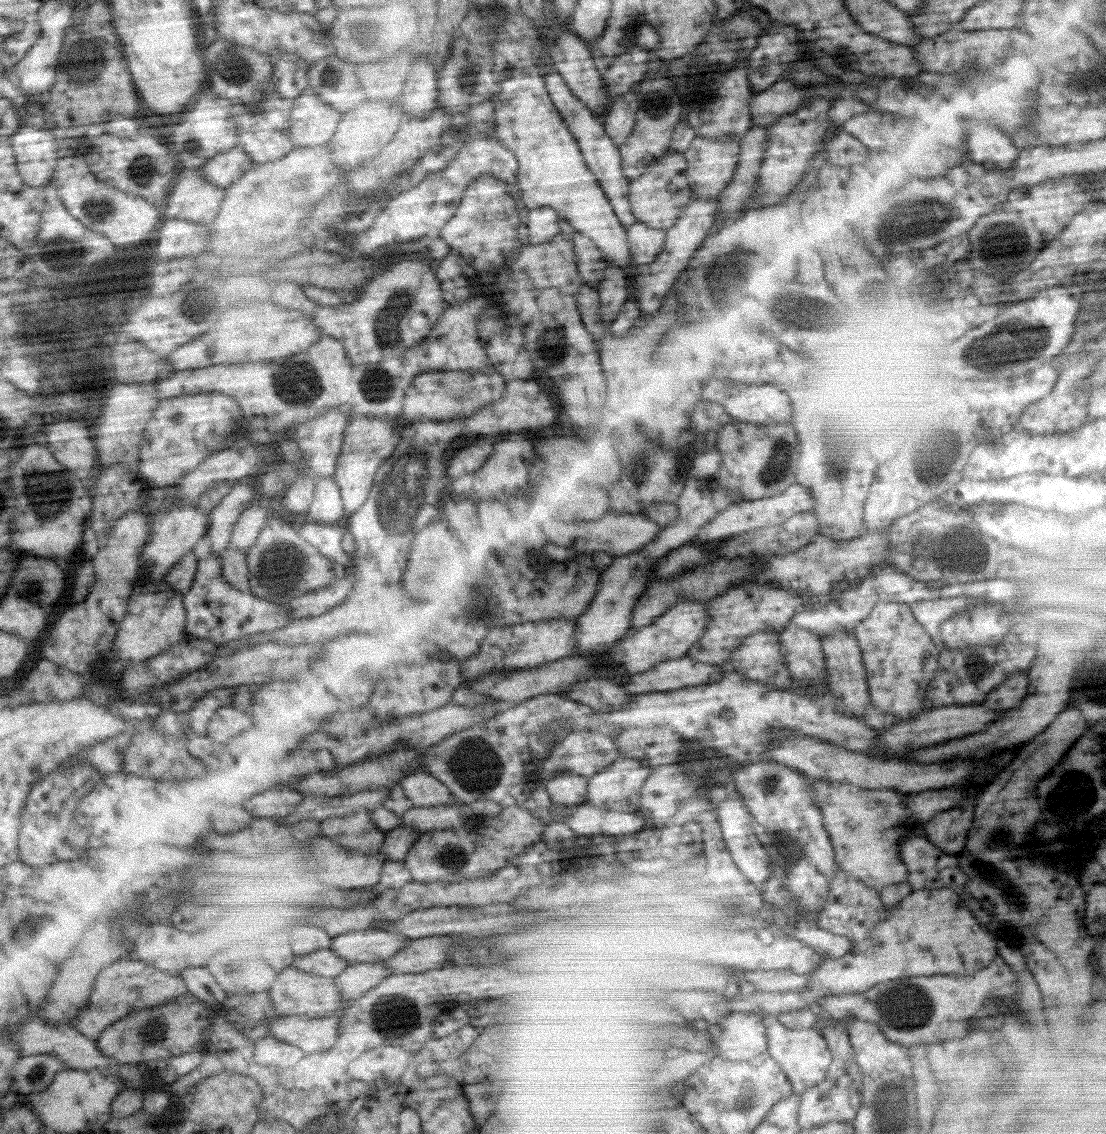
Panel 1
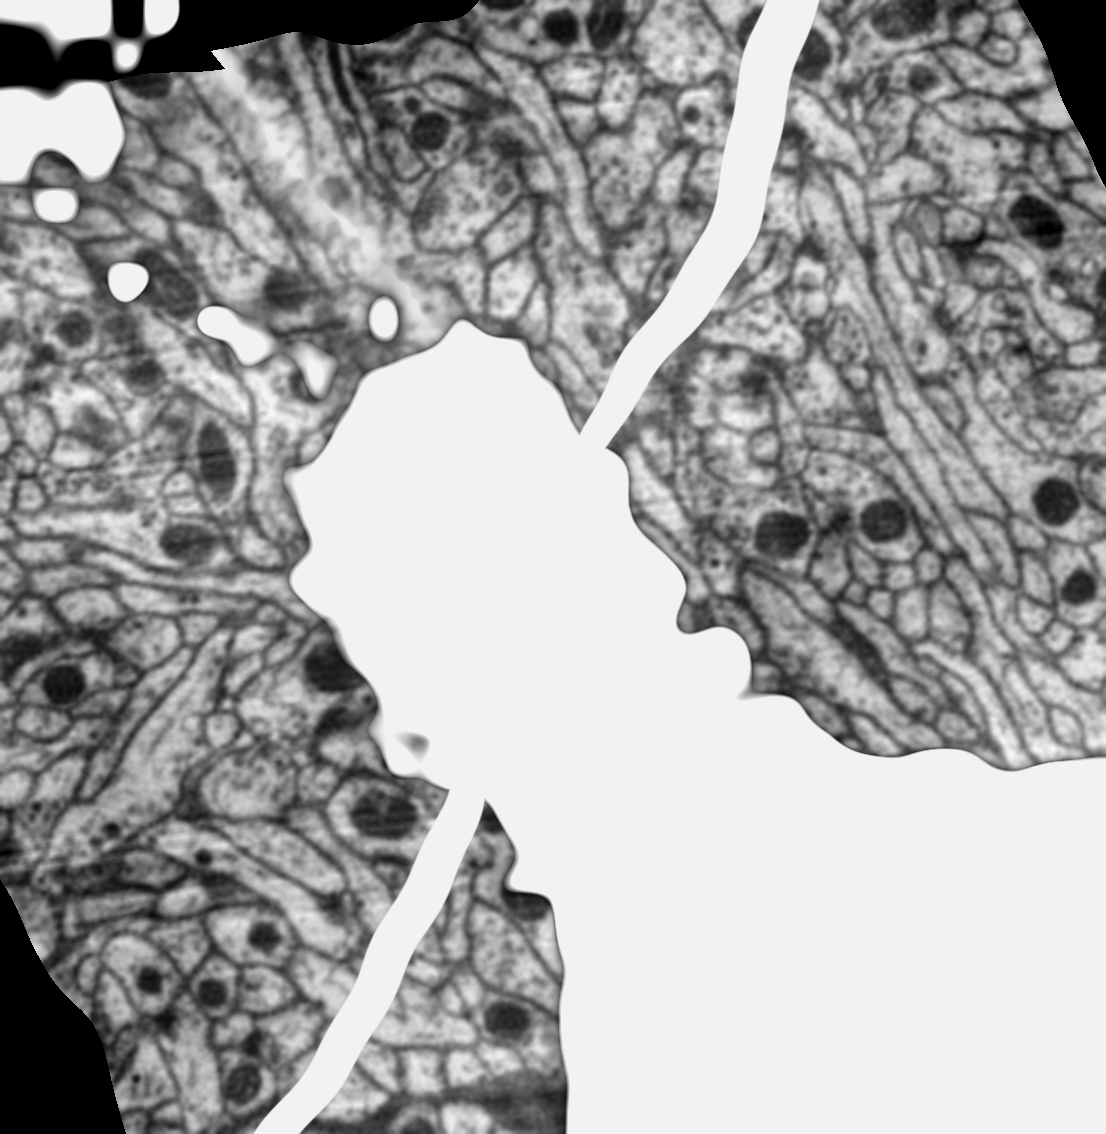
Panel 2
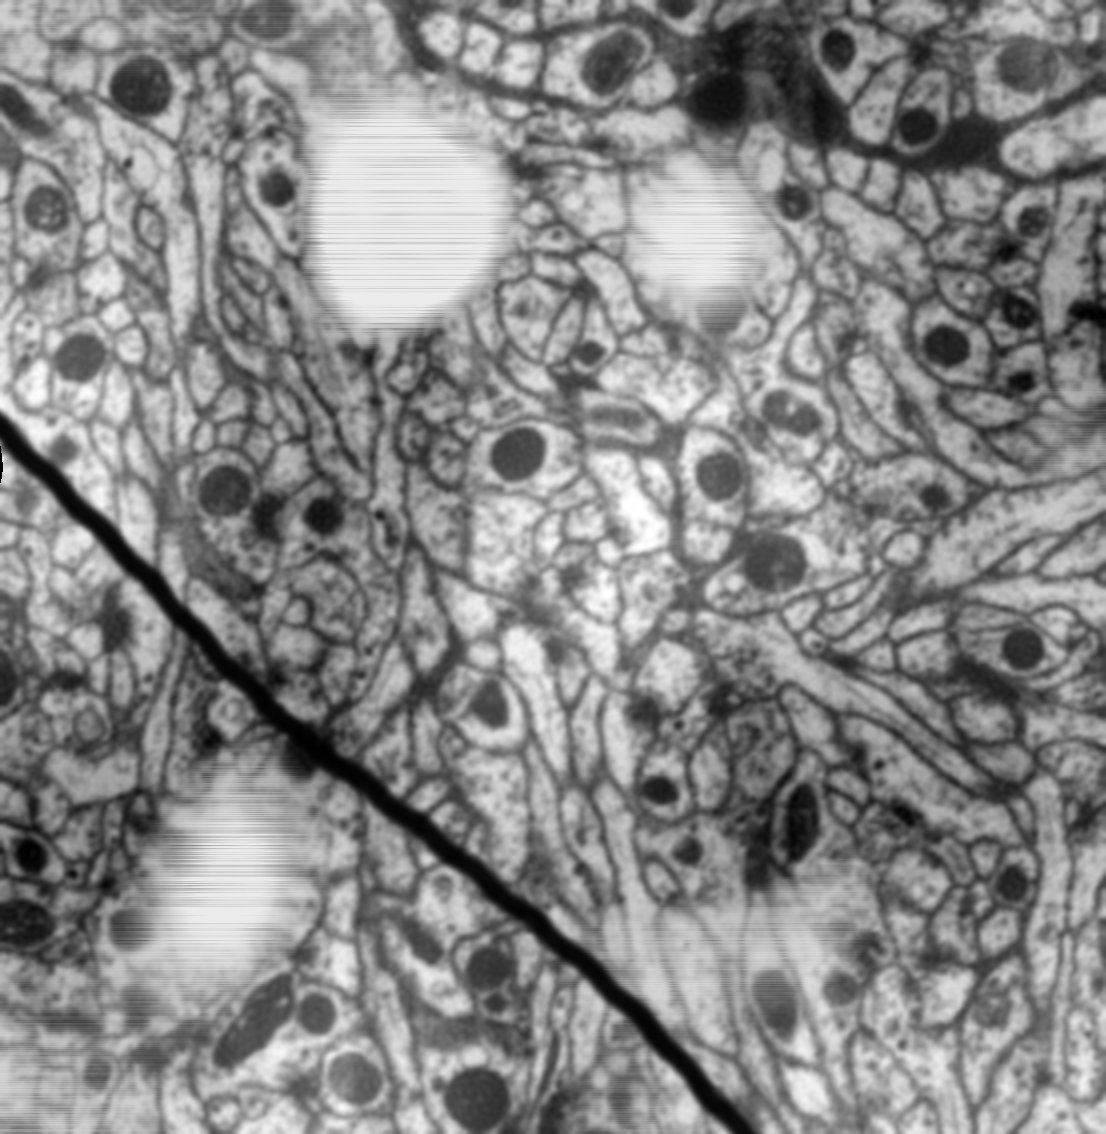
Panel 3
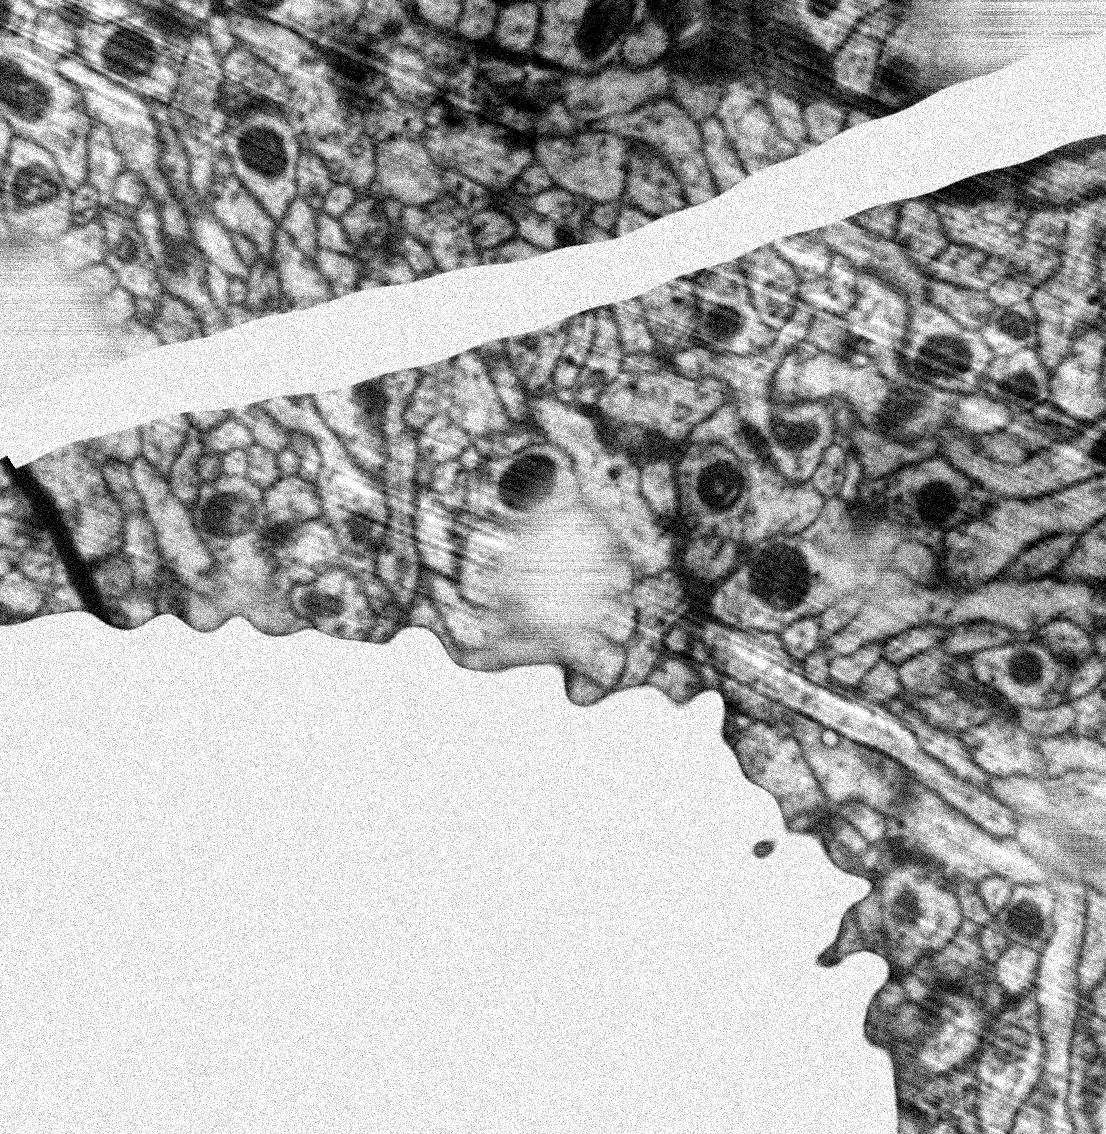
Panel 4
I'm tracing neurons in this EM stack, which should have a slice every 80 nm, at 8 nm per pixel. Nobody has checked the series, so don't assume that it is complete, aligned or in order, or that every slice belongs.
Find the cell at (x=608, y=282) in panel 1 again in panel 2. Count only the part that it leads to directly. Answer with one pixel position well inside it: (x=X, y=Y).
(x=251, y=636)

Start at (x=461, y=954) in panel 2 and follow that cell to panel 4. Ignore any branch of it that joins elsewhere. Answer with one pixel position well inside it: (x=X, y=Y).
(x=797, y=435)

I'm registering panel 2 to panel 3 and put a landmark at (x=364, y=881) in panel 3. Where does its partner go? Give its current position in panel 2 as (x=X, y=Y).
(x=577, y=160)

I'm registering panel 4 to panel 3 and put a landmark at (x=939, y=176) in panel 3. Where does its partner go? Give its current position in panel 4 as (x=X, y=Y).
(x=950, y=210)

